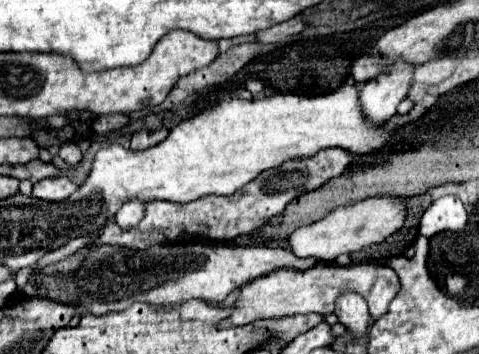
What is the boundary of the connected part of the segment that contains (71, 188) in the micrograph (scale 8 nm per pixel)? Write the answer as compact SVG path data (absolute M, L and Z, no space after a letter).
M65 176L43 178L37 184L33 184L33 196L41 198L41 200L49 200L49 202L59 202L59 200L65 200L67 196L71 196L71 192L75 192L75 188L77 188L77 184L73 184Z

